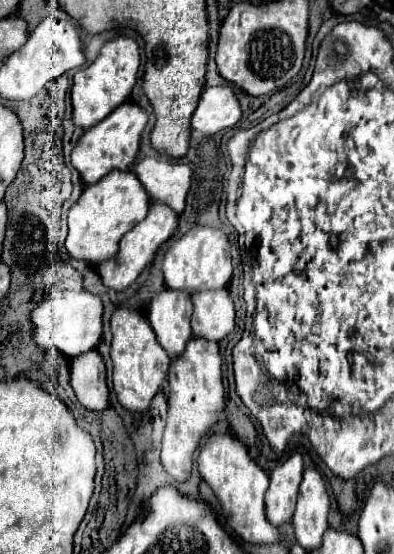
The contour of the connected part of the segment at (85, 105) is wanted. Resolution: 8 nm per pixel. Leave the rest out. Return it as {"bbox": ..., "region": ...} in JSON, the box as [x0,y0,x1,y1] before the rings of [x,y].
{"bbox":[71,36,141,128],"region":[[[115,36],[113,40],[105,42],[101,48],[97,60],[81,68],[73,76],[73,90],[71,90],[71,100],[73,100],[73,122],[81,128],[91,128],[93,124],[99,124],[107,114],[111,114],[119,104],[127,102],[131,96],[131,90],[137,80],[141,56],[139,56],[139,46],[133,38],[129,36]]]}

